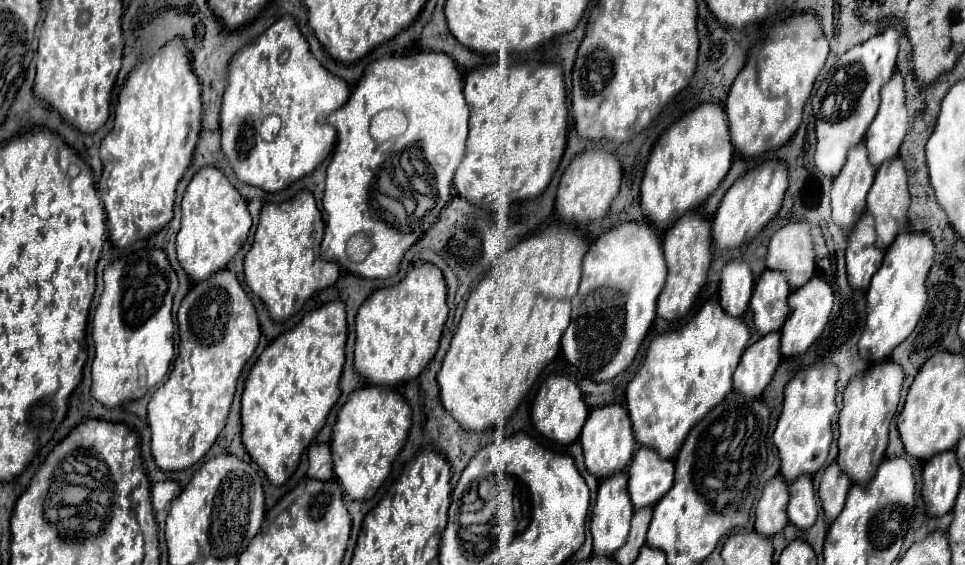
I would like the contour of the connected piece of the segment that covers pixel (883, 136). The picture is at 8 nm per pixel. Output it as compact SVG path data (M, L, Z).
M895 72L893 78L881 90L879 112L865 134L869 160L873 162L875 168L881 166L881 162L897 158L907 128L909 128L909 118L905 108L903 76Z

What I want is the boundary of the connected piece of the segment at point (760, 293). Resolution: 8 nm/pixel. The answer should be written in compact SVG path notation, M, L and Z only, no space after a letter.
M765 270L759 278L753 298L751 298L751 310L753 310L753 322L761 336L769 332L779 332L787 314L789 314L789 284L785 274L779 274L775 270Z

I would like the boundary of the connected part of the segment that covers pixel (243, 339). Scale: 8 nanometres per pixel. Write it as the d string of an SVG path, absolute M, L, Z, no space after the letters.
M219 270L207 280L195 284L179 306L177 322L181 340L179 356L175 360L171 374L155 390L147 406L147 422L151 430L151 456L157 468L163 472L179 472L191 468L215 444L217 436L227 424L231 402L237 390L237 380L261 338L255 306L231 270Z

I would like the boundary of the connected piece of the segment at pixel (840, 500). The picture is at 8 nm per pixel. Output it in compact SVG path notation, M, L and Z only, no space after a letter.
M837 462L825 468L825 474L819 486L819 498L823 504L823 516L825 516L827 526L831 526L833 520L841 514L849 486L851 486L851 480L837 466Z

